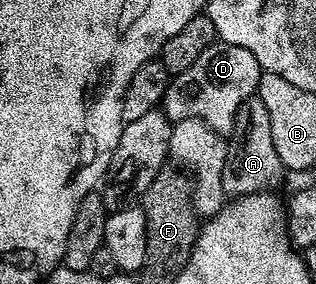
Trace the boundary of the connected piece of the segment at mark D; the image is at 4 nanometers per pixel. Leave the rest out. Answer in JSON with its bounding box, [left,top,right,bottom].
[162,43,261,134]

